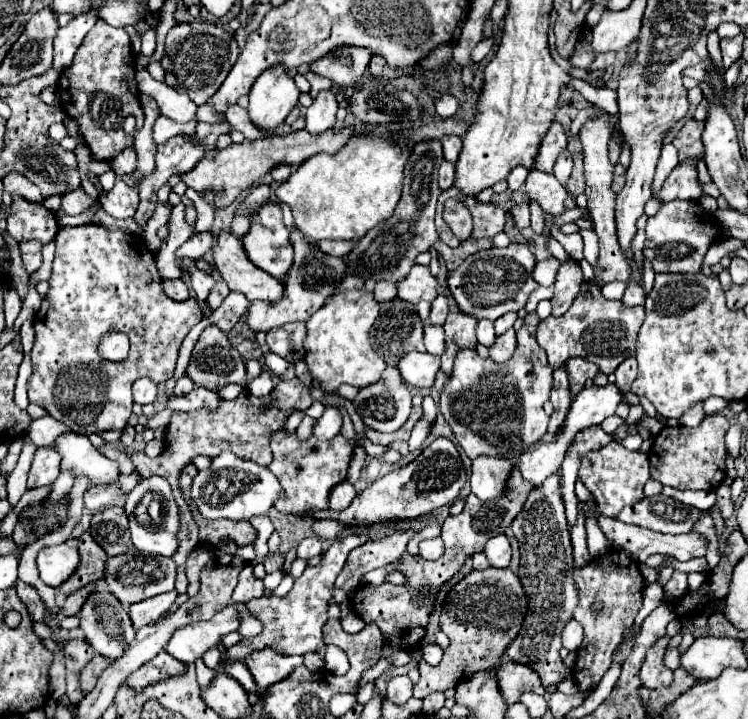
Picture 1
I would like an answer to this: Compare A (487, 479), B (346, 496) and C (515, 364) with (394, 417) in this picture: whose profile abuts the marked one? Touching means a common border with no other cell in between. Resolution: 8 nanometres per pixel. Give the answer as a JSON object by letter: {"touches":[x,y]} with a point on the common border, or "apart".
{"A":"apart","B":"apart","C":"apart"}

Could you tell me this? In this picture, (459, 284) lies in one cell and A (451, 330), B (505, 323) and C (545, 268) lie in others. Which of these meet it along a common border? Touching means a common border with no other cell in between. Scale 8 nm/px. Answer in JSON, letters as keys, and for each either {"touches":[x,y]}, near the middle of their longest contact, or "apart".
{"A":{"touches":[454,299]},"B":{"touches":[504,314]},"C":{"touches":[532,274]}}

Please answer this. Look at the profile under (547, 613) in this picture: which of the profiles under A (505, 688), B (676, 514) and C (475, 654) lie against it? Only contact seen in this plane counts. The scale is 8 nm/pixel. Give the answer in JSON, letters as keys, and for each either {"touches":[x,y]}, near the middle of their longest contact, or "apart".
{"A":{"touches":[529,668]},"B":"apart","C":{"touches":[524,616]}}

